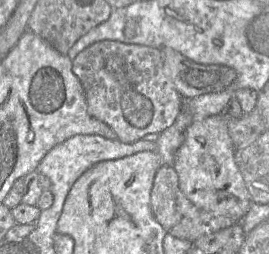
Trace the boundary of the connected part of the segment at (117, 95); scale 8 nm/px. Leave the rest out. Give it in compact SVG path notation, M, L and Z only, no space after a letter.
M103 40L92 44L72 60L72 71L80 80L90 116L107 124L123 143L133 143L147 134L161 133L170 127L181 111L183 98L164 72L161 50L143 45Z

